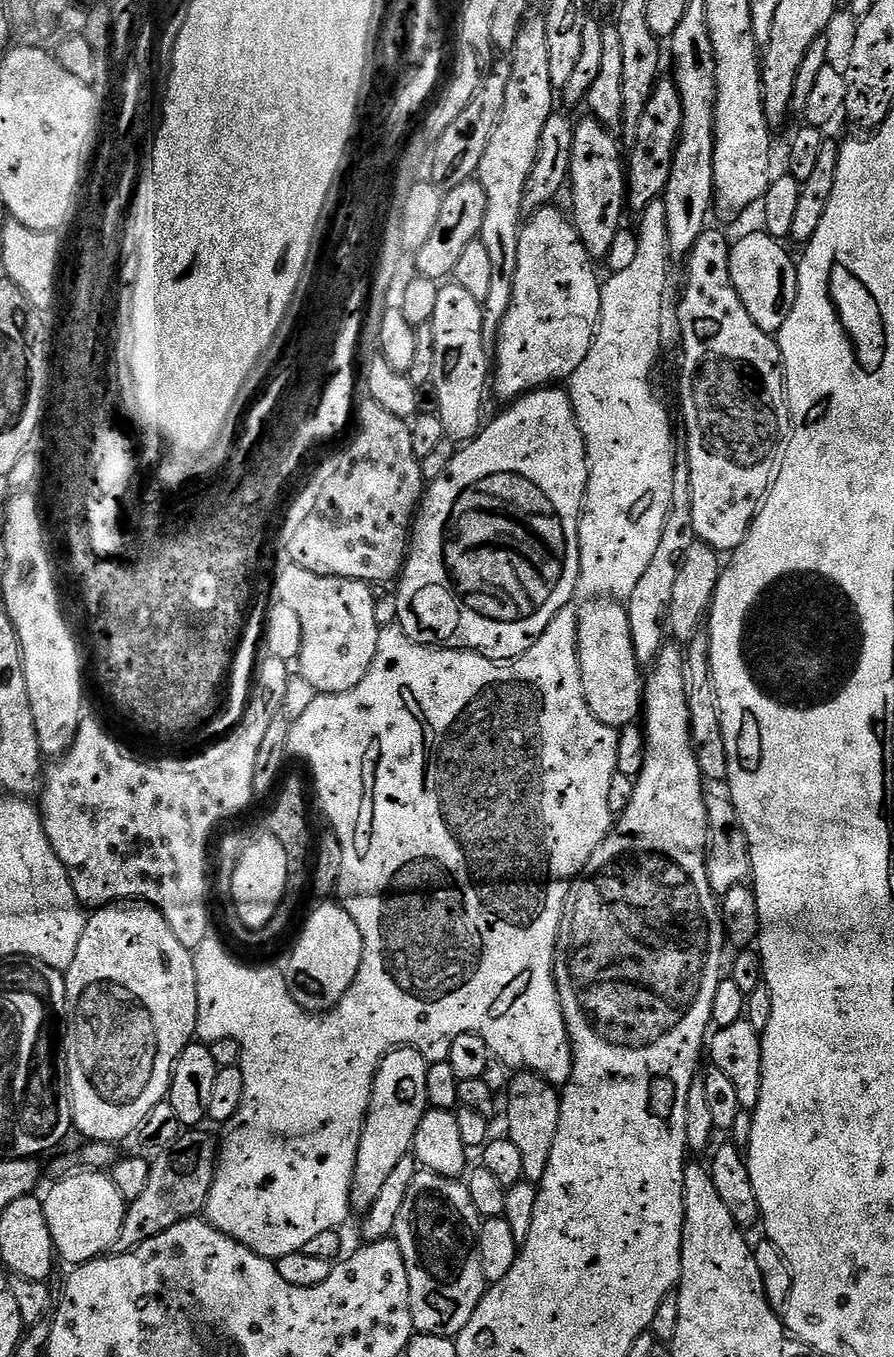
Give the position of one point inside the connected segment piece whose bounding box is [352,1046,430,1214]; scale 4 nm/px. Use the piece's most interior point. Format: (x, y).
(399, 1101)

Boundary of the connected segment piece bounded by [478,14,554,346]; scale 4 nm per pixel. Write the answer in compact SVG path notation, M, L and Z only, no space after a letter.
M543 15L527 17L514 42L510 53L510 82L506 82L506 106L502 110L496 128L492 131L478 179L482 190L486 190L486 218L482 222L479 239L484 241L494 266L490 290L482 301L482 334L485 344L492 346L500 335L500 327L510 308L510 298L514 294L514 270L518 270L518 238L522 221L525 219L524 191L526 178L534 170L534 158L538 154L538 138L542 138L542 126L554 111L550 82L550 49L546 43L546 22Z

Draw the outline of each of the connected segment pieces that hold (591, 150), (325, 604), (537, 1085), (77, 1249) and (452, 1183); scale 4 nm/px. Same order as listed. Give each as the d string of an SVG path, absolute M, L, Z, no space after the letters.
M595 118L580 120L574 134L572 161L570 162L570 192L572 188L572 208L570 219L576 225L580 241L586 246L593 261L607 261L610 248L617 237L624 212L628 182L626 179L626 160L620 156L622 144L611 131Z
M289 563L275 573L274 592L294 606L302 622L302 646L298 657L300 676L320 694L342 694L354 690L370 670L378 654L382 621L376 617L376 596L360 580L314 574Z
M520 1070L509 1079L508 1090L508 1132L507 1139L518 1146L522 1153L522 1170L527 1183L539 1185L542 1174L550 1160L550 1146L554 1146L554 1134L558 1132L560 1113L560 1092L543 1080L537 1072Z
M79 1171L58 1181L48 1196L43 1197L50 1238L56 1247L57 1257L63 1263L65 1260L68 1266L79 1266L105 1255L116 1243L126 1211L126 1201L122 1194L118 1194L118 1186L114 1186L107 1171Z
M427 1170L417 1171L398 1214L394 1239L402 1250L410 1278L410 1310L416 1332L459 1336L486 1291L478 1262L478 1230L482 1217L470 1202L467 1183Z

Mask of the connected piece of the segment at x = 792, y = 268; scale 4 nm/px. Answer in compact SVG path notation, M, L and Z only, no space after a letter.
M763 230L757 232L748 232L740 241L735 241L730 250L730 282L742 298L742 306L746 306L746 311L750 318L754 318L755 324L764 332L779 334L782 330L782 322L790 318L790 310L794 310L794 302L798 294L798 274L796 273L798 264L790 253L784 249L785 245L773 236L769 236Z

